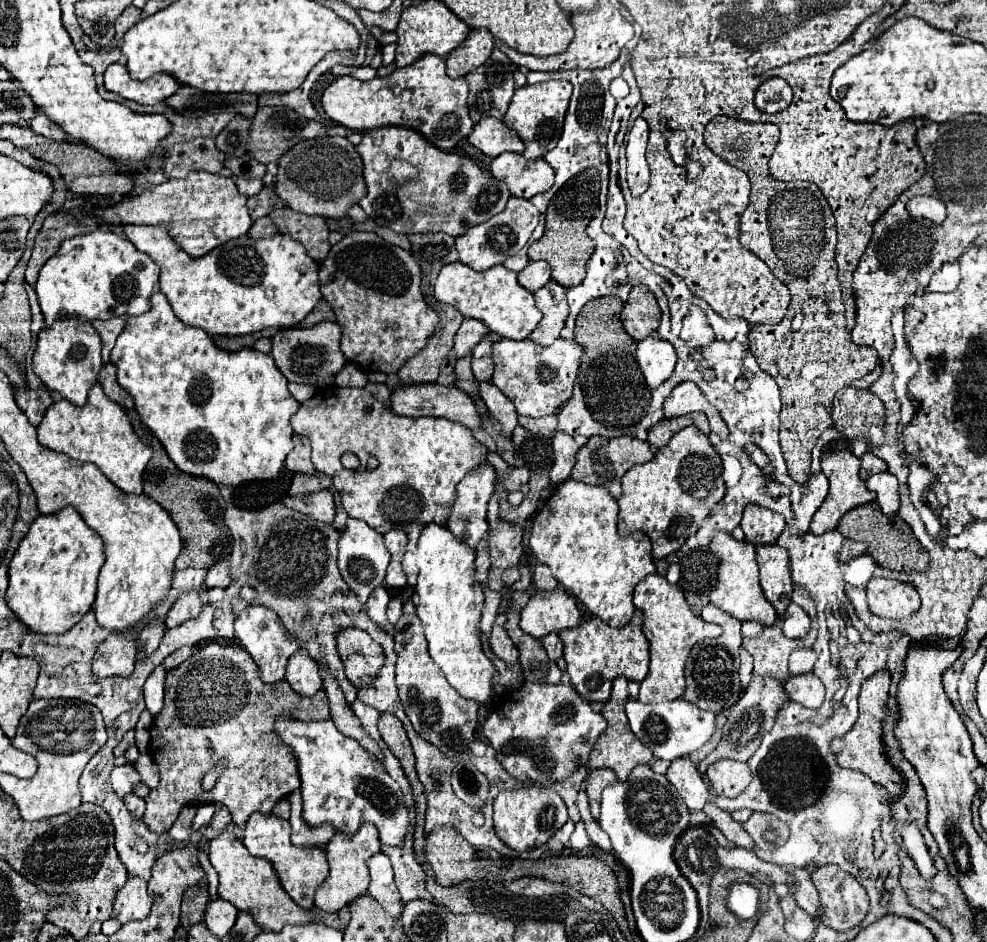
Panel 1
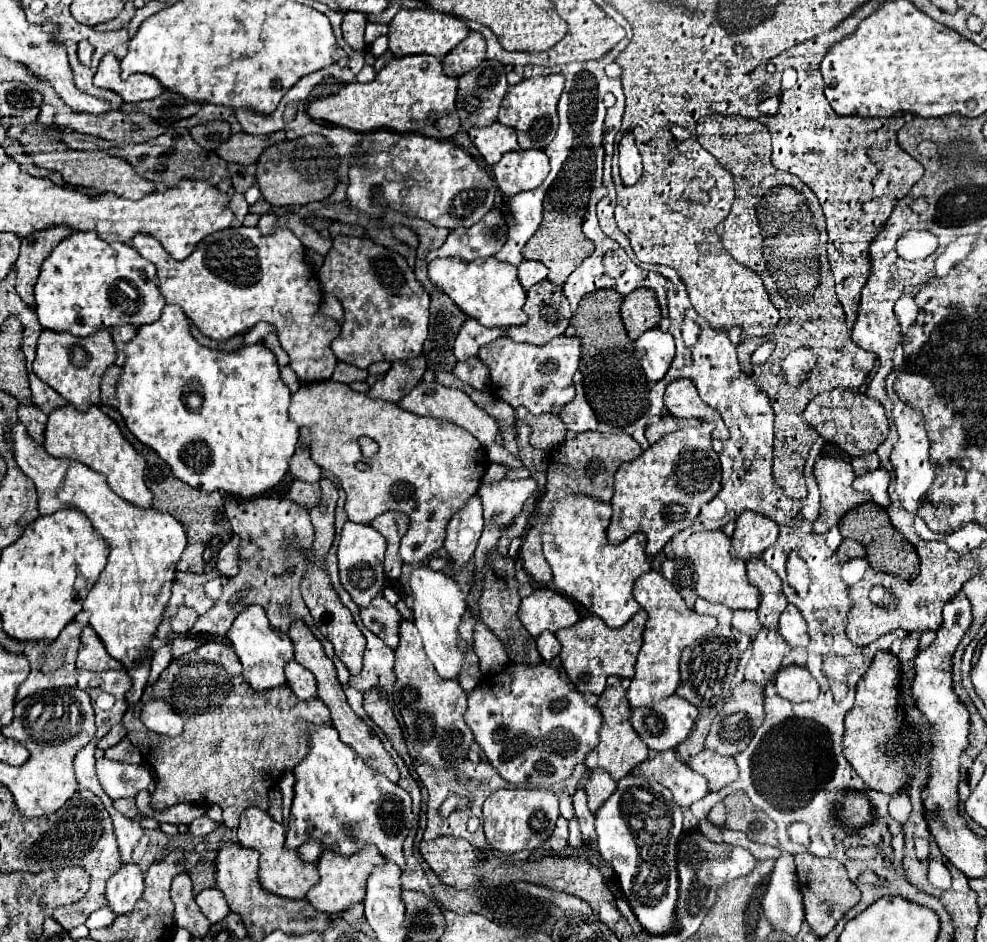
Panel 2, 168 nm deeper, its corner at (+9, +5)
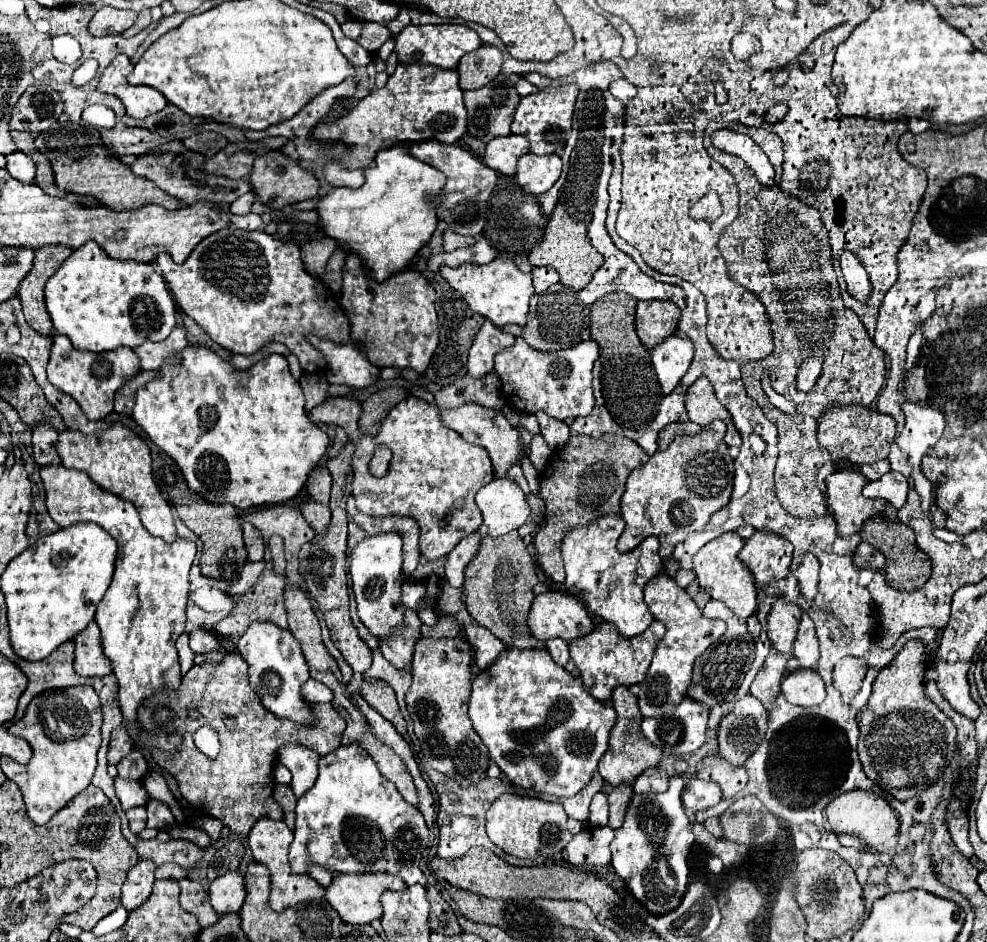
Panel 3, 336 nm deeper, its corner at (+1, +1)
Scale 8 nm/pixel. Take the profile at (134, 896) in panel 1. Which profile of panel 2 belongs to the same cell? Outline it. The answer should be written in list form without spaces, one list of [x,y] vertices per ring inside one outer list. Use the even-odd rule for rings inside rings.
[[[124,864],[118,872],[114,872],[106,882],[106,900],[108,908],[114,914],[130,914],[134,904],[140,900],[144,892],[142,870],[136,864]]]

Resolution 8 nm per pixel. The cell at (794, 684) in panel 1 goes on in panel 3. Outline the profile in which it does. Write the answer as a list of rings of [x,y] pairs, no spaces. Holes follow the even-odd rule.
[[[794,670],[782,680],[782,694],[790,704],[814,706],[820,704],[826,696],[824,682],[816,670]]]

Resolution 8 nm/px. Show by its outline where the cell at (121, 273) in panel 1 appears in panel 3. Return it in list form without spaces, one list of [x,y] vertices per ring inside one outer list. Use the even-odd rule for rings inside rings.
[[[86,242],[60,266],[60,270],[46,284],[46,308],[58,334],[70,338],[76,350],[90,352],[110,352],[120,346],[138,348],[140,344],[152,340],[162,342],[170,336],[176,326],[176,304],[162,274],[154,264],[138,264],[134,260],[114,260],[96,242]]]

